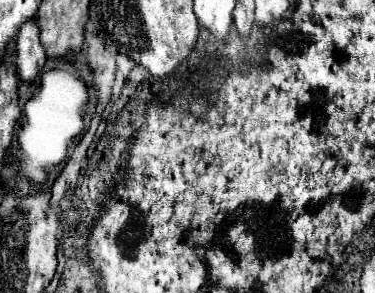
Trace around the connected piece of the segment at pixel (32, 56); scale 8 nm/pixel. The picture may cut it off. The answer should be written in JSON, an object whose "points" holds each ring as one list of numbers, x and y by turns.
{"points":[[32,18,20,28,16,36,16,66,18,76,22,80,32,82,46,62,44,46,40,46,40,32,36,30,36,22]]}

